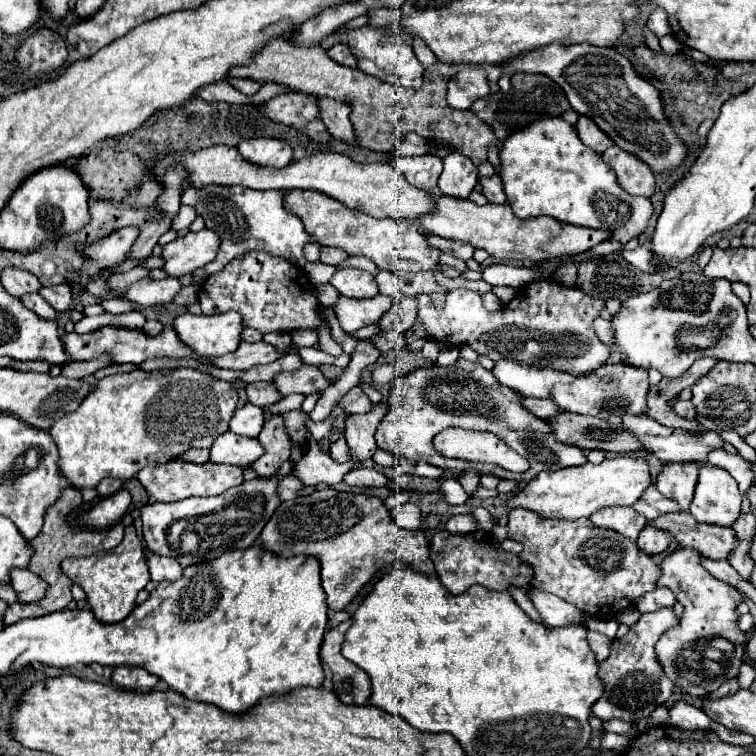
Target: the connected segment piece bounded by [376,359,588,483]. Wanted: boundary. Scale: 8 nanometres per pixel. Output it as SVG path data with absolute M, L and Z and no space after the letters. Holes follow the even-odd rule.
M458 359L450 367L432 365L424 369L414 369L408 375L400 377L392 387L390 411L384 415L384 419L376 429L376 445L382 451L390 451L394 459L424 461L440 469L452 469L456 473L464 473L464 471L492 473L500 479L514 479L518 483L528 483L532 477L536 477L540 471L546 469L556 471L564 467L582 465L588 461L582 449L574 445L558 443L550 431L550 425L544 419L538 419L532 413L528 413L522 407L520 399L522 397L516 391L498 383L498 379L490 371L486 371L480 363ZM452 425L466 425L468 429L476 429L476 431L484 429L496 433L530 463L530 469L524 473L510 473L498 465L482 465L482 463L470 463L470 461L448 459L438 455L434 451L432 439L436 433Z

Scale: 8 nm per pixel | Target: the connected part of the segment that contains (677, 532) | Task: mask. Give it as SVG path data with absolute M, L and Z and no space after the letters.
M666 513L654 521L648 521L656 529L672 533L678 547L692 547L704 557L726 559L734 545L734 529L718 525L702 525L690 517L690 513Z

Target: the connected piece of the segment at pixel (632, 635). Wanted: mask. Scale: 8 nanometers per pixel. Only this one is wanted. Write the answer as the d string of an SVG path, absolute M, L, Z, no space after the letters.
M662 607L652 613L642 613L640 621L630 627L630 631L622 639L614 639L610 657L602 661L598 667L598 677L606 683L606 693L592 705L592 713L602 719L622 719L628 723L636 723L646 719L658 705L664 705L672 691L674 683L662 673L662 665L658 665L654 645L666 633L678 625L678 617L672 607Z

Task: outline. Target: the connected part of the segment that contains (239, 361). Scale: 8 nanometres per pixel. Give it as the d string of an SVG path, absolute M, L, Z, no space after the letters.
M264 341L258 343L242 343L234 353L228 353L226 357L218 357L212 363L222 369L232 369L232 371L248 371L250 367L258 363L272 363L280 357L280 353L272 347L266 345Z

